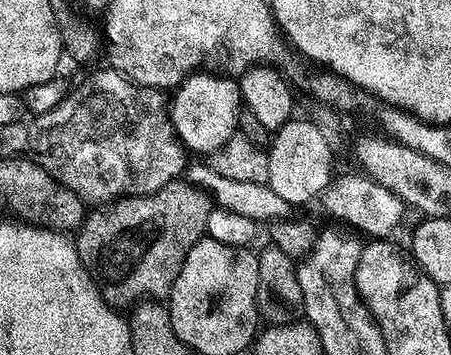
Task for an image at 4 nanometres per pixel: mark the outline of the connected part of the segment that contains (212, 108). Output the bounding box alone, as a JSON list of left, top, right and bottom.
[170,70,243,153]

